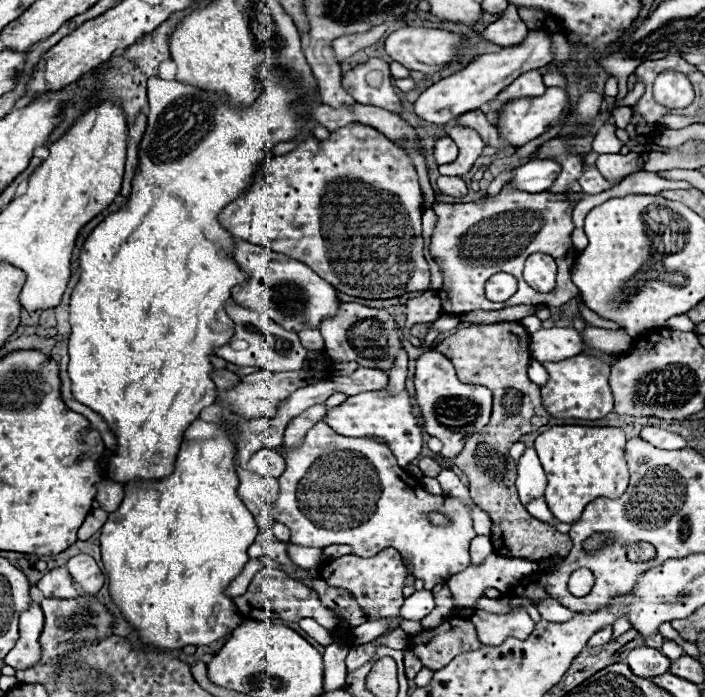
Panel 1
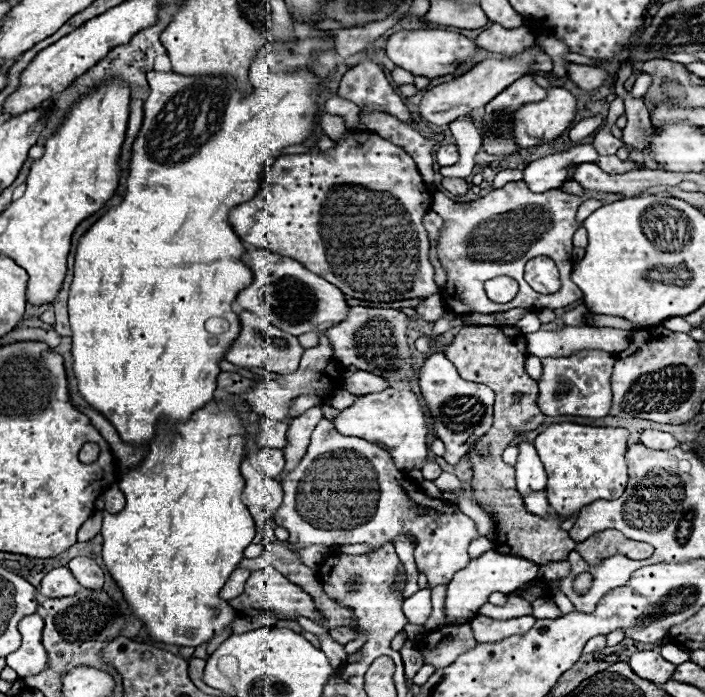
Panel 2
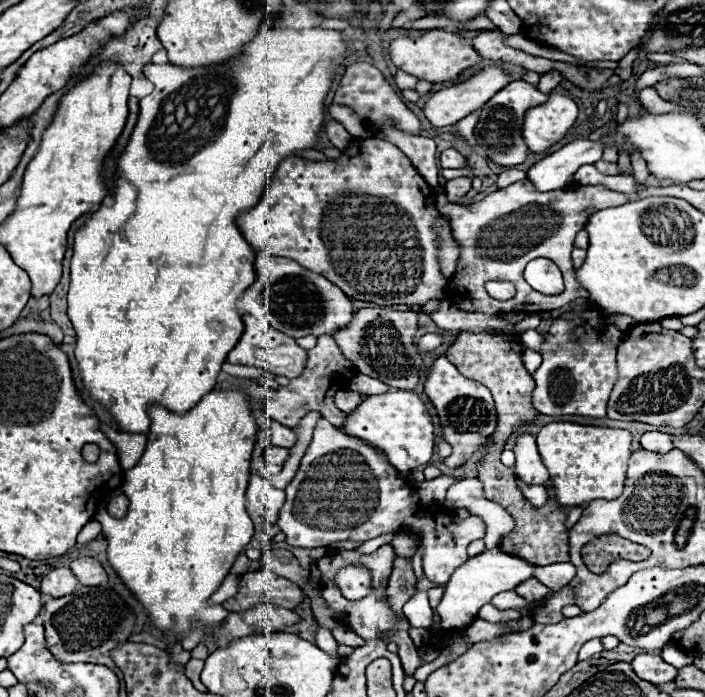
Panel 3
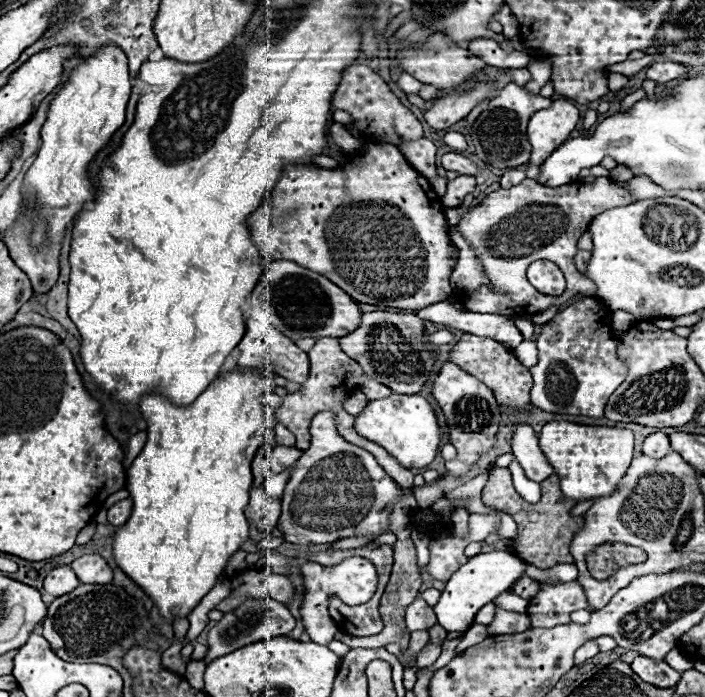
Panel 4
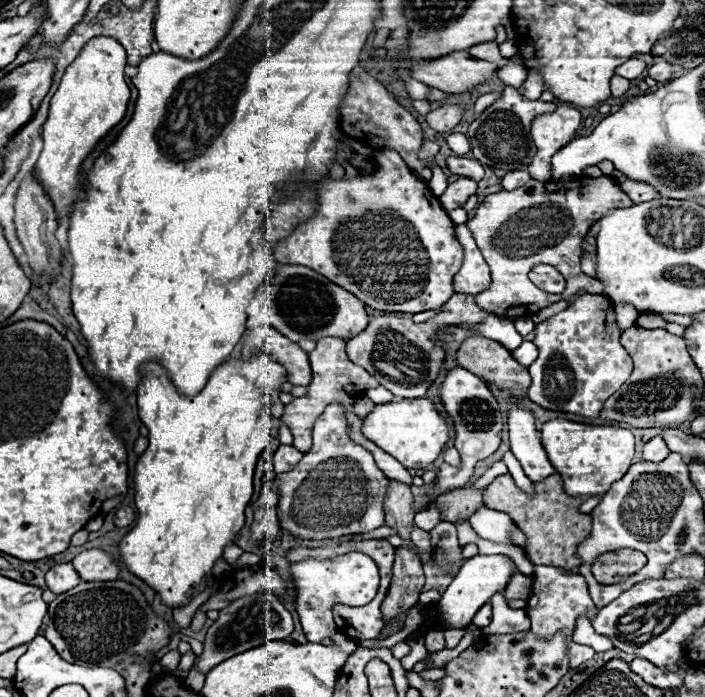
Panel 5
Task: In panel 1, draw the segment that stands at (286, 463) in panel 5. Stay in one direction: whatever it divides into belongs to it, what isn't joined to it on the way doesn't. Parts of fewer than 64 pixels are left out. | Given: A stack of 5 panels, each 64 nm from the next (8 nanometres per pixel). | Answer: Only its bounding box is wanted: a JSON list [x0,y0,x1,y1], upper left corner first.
[248,448,284,478]

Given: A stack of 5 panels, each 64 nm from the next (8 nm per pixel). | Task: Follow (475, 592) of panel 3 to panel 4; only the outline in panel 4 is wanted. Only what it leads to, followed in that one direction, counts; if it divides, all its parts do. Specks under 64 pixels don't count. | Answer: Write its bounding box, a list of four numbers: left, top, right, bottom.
[434,550,526,632]

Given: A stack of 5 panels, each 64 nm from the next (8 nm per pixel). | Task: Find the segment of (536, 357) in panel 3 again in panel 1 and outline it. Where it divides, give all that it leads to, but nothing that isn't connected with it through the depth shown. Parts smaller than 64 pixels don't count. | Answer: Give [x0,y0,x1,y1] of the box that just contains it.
[528,360,548,386]

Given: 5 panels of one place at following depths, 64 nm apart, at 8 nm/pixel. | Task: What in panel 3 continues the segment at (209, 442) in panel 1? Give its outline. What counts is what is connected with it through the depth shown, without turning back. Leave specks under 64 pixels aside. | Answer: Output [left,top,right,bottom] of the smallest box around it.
[94,390,258,650]

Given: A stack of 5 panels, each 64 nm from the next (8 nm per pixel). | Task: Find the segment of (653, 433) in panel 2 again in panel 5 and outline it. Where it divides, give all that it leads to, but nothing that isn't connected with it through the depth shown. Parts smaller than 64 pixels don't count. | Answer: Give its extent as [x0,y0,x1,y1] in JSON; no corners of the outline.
[644,436,670,462]

